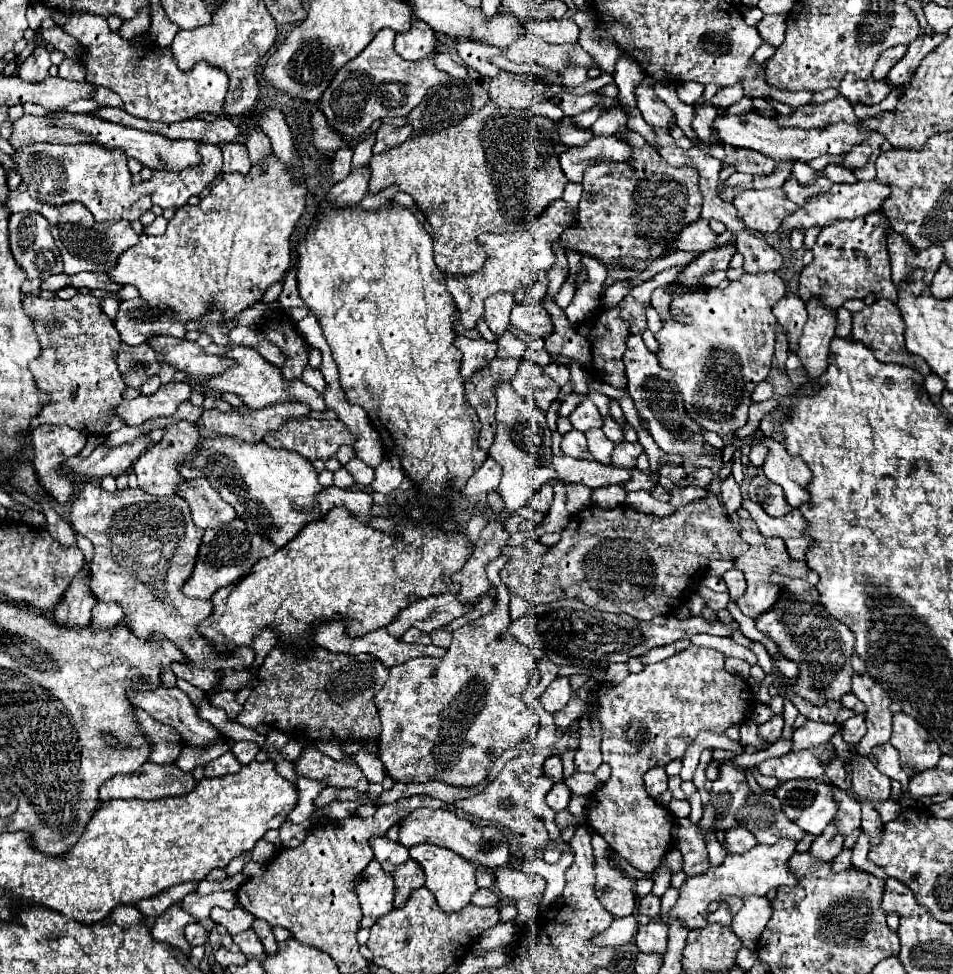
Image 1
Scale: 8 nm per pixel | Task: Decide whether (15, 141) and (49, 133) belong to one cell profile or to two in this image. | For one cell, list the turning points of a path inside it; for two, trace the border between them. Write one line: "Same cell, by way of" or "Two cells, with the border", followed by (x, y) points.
Same cell, by way of (32, 133)

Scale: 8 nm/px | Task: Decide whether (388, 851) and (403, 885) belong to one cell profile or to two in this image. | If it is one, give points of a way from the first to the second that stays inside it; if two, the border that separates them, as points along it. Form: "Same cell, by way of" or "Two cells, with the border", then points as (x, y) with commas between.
Two cells, with the border (392, 873), (395, 871), (395, 868), (399, 864), (406, 862), (410, 857)

